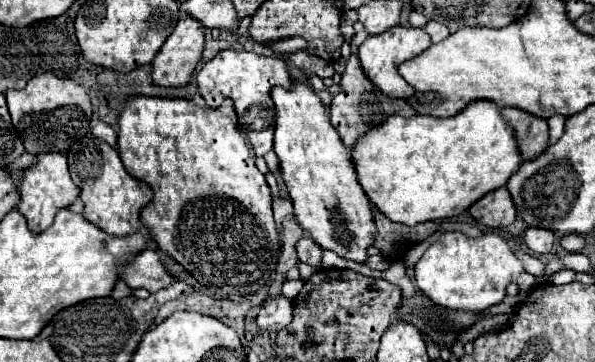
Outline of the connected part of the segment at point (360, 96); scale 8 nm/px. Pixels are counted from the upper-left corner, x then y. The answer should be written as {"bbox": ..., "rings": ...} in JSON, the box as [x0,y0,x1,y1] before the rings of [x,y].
{"bbox":[331,52,415,150],"rings":[[[351,52],[349,60],[347,60],[347,66],[345,66],[345,72],[341,74],[341,84],[339,84],[339,86],[341,86],[341,90],[339,90],[339,94],[333,96],[333,102],[331,102],[331,124],[333,124],[333,128],[339,132],[343,144],[345,144],[349,150],[355,148],[357,140],[359,140],[365,132],[369,132],[369,130],[381,126],[389,116],[393,116],[393,114],[413,116],[413,114],[415,114],[413,108],[411,108],[405,100],[391,98],[391,96],[383,94],[383,92],[367,78],[367,74],[365,74],[363,68],[361,68],[359,56],[357,56],[355,52]]]}

